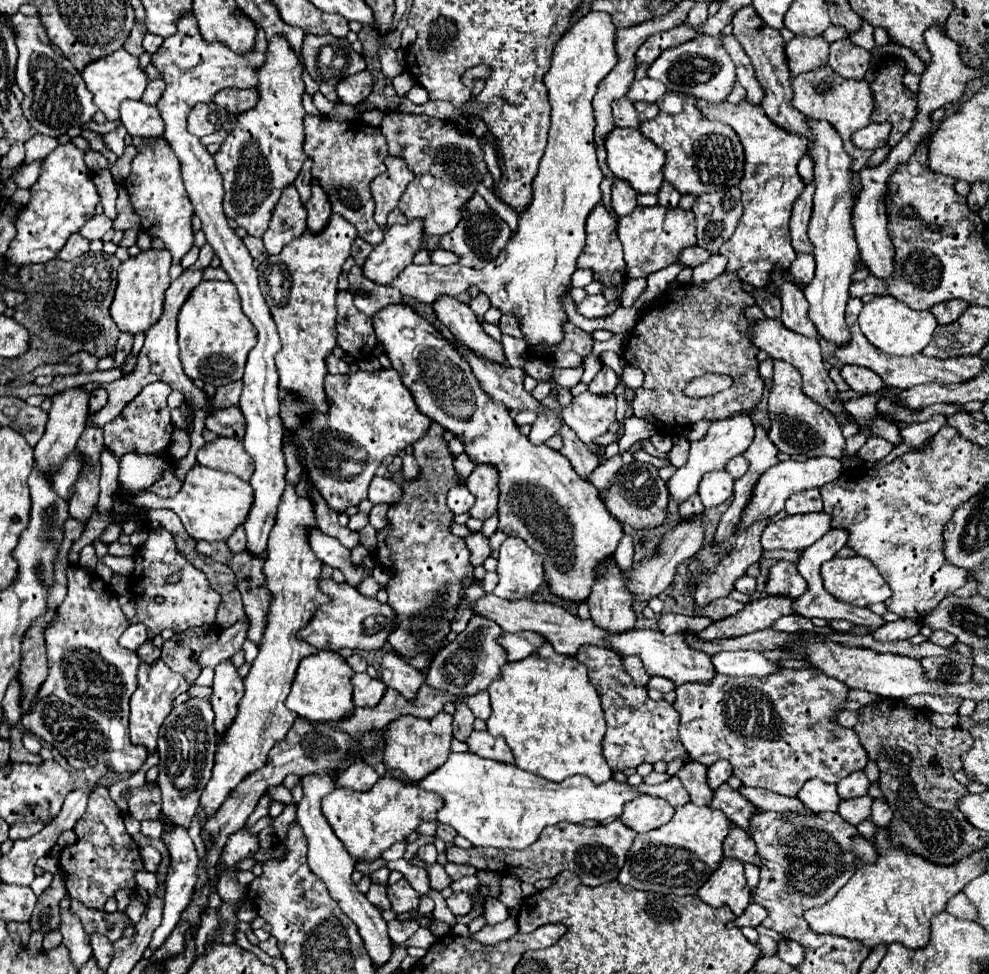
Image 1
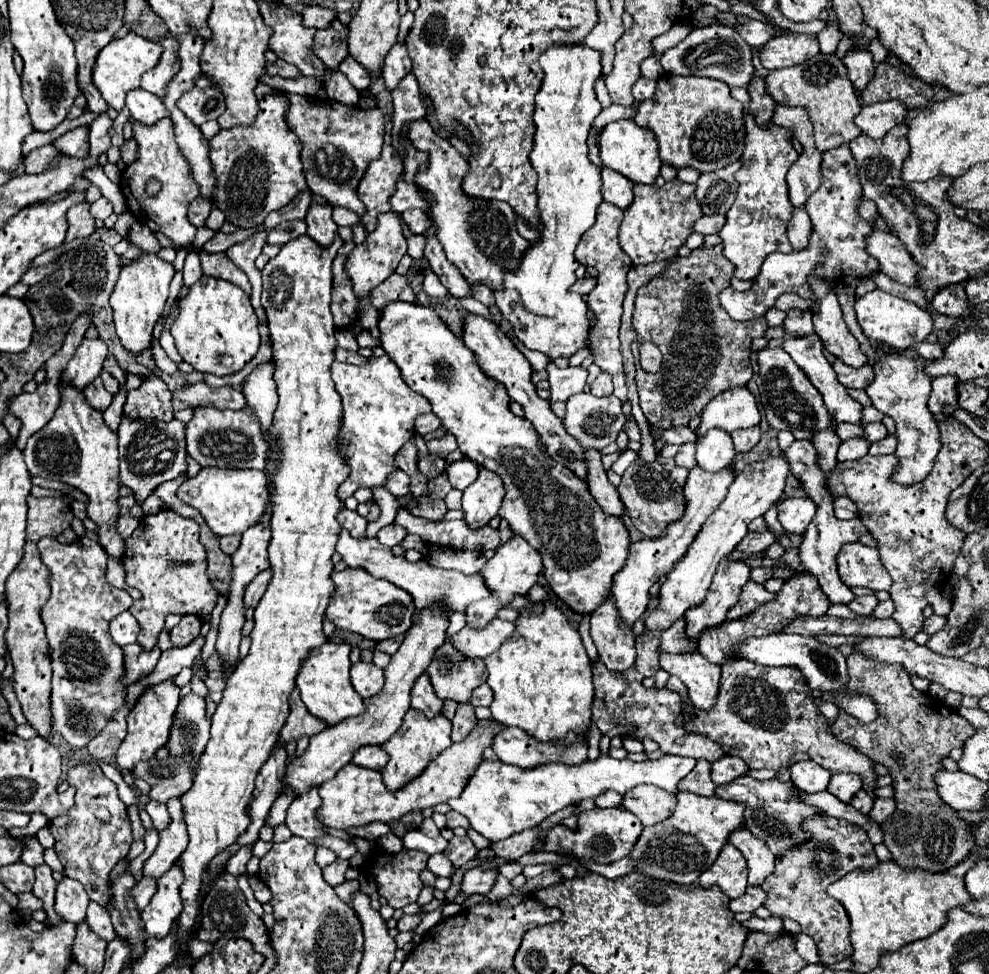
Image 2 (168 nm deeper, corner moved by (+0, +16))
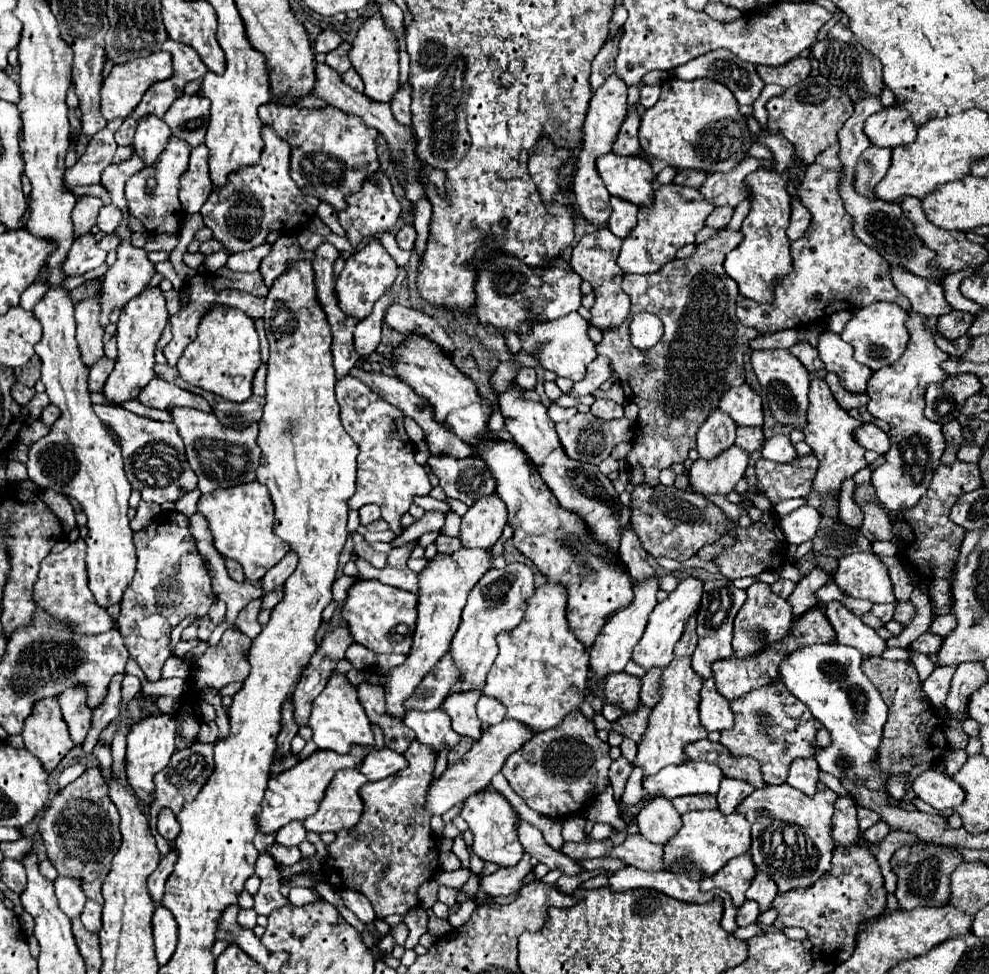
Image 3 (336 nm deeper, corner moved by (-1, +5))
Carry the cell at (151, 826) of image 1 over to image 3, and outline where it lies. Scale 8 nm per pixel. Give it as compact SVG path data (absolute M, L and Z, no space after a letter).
M161 809L159 821L157 821L157 831L167 841L173 841L179 835L179 821L177 821L177 817L175 817L173 811Z

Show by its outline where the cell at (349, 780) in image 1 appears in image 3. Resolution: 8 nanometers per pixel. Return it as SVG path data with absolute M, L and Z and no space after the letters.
M383 749L383 751L371 751L359 771L369 779L369 781L381 781L393 773L397 773L399 769L407 767L407 759L403 755L397 755L393 749Z

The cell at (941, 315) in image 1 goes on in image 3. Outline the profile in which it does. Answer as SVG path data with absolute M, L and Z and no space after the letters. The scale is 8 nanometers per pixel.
M951 311L943 317L937 319L937 331L945 337L945 339L959 339L967 333L967 329L971 327L973 323L973 315L971 313L965 313L965 311Z

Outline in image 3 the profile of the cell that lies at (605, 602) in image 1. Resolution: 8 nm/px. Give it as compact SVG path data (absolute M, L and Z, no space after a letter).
M615 673L605 683L605 697L607 703L621 707L625 715L631 715L637 713L639 709L639 689L641 689L639 677L627 673Z

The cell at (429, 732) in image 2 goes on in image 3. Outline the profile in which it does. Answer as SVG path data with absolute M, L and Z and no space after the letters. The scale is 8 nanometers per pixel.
M413 741L405 751L405 759L409 761L407 769L401 769L383 781L365 783L359 789L365 805L361 821L349 831L337 833L337 839L327 847L329 855L323 863L325 881L337 889L363 893L371 901L377 917L393 913L405 915L409 909L417 907L417 889L433 879L439 869L439 851L429 827L433 815L423 811L437 757L431 753L431 747Z

